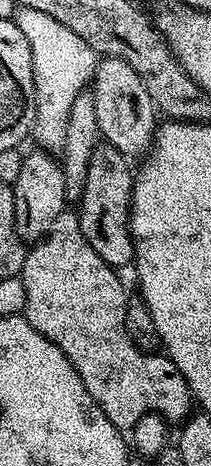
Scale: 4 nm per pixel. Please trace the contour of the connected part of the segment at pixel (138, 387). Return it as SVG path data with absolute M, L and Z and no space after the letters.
M65 209L58 221L54 221L54 229L38 243L31 244L24 256L24 264L19 273L19 279L26 285L26 305L23 316L74 365L74 369L82 377L82 385L94 397L94 401L110 417L115 427L131 429L138 417L160 415L169 424L180 425L188 418L194 407L192 391L188 388L186 377L164 353L149 353L140 351L130 341L130 333L126 333L126 305L130 298L129 292L124 292L117 272L86 241L82 233L80 216L75 210Z

